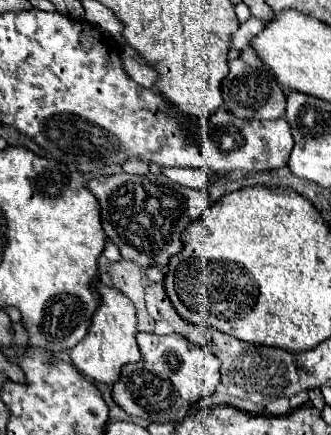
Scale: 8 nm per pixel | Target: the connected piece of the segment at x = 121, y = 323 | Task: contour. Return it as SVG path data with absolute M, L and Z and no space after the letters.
M95 280L93 290L99 294L101 304L93 314L87 336L75 348L71 348L69 354L71 354L73 364L85 376L91 376L93 380L103 382L103 384L113 384L119 378L119 372L125 364L139 362L139 358L141 358L141 352L139 352L139 346L137 346L137 340L135 340L137 310L133 306L133 302L117 288L105 286L99 280Z

